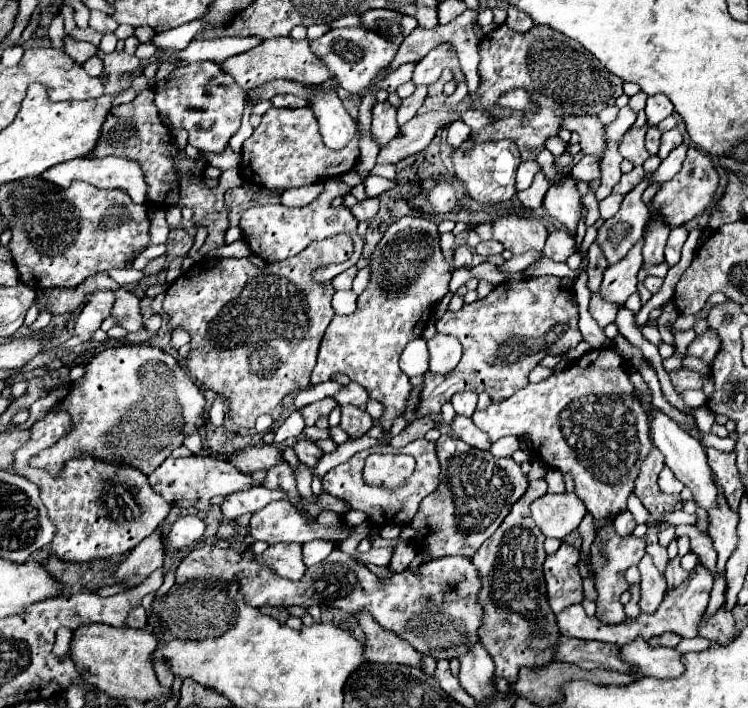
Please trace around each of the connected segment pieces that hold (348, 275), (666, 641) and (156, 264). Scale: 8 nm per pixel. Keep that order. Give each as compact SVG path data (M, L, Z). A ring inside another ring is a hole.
M349 267L349 269L343 271L341 275L337 275L337 277L333 279L335 289L337 289L337 291L339 291L339 289L351 289L351 281L355 279L355 275L357 275L357 267Z
M665 633L665 635L649 639L651 645L663 645L663 647L677 647L679 641L681 641L681 637L677 633Z
M161 255L161 257L153 259L153 261L143 269L143 273L145 273L145 275L157 275L157 273L161 273L161 271L165 269L165 263L167 263L167 255Z

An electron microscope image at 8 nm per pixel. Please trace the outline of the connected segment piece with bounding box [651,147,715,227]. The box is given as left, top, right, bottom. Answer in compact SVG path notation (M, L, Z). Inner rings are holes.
M689 147L687 159L685 159L681 171L671 181L661 183L661 189L651 203L651 213L661 211L661 215L665 215L665 219L669 219L671 227L679 227L679 225L687 223L689 219L701 215L711 205L713 195L715 195L715 169L711 165L709 155L705 155L703 151L699 151L695 147Z

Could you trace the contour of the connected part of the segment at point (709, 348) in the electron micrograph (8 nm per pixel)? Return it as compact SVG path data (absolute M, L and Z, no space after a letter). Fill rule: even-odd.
M705 331L703 335L699 335L691 345L689 345L689 355L701 357L707 365L713 363L713 353L717 353L717 347L721 343L717 343L717 335L713 335L713 331Z

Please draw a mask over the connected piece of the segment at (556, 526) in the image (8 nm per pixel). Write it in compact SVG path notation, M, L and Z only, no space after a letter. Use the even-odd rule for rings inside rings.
M547 493L531 505L531 517L545 537L563 539L583 521L587 509L575 493Z

